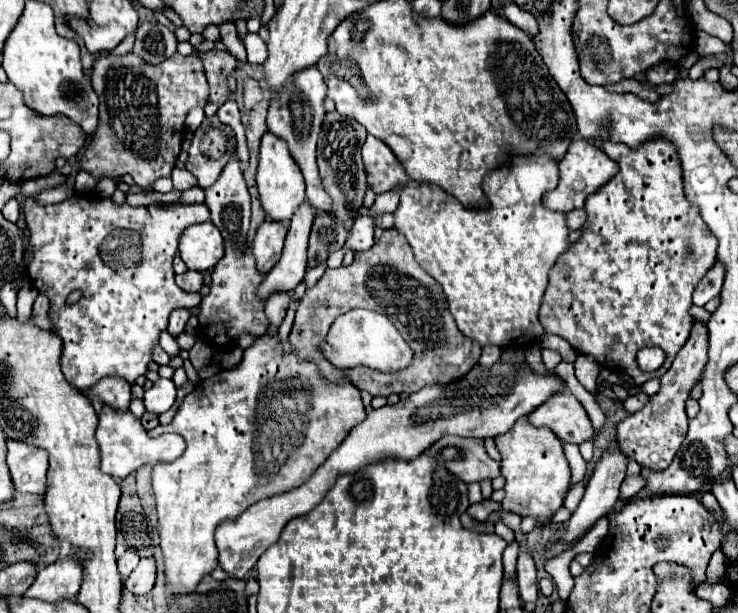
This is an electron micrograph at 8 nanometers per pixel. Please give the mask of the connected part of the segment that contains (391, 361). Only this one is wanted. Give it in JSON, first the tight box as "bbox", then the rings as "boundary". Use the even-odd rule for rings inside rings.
{"bbox":[322,308,412,372],"boundary":[[[354,308],[338,316],[322,342],[322,352],[336,368],[354,368],[366,366],[381,372],[400,372],[412,360],[412,348],[396,330],[396,326],[380,312]]]}

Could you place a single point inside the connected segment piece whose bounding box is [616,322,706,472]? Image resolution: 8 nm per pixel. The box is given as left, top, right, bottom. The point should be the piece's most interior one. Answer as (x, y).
(652, 436)

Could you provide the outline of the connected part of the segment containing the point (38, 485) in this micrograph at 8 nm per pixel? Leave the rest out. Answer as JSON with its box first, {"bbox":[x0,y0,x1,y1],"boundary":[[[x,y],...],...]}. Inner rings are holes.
{"bbox":[8,440,48,494],"boundary":[[[8,440],[8,468],[16,492],[20,494],[42,494],[46,486],[48,456],[40,448]]]}

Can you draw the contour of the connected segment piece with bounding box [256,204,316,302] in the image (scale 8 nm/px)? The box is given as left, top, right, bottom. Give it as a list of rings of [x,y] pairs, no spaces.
[[[302,204],[290,220],[290,228],[284,242],[284,252],[278,264],[264,276],[262,284],[256,288],[260,300],[268,300],[276,292],[292,292],[304,278],[306,272],[306,246],[308,234],[314,222],[316,208]]]

